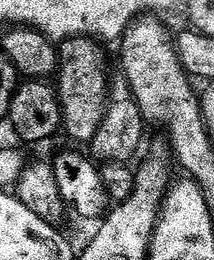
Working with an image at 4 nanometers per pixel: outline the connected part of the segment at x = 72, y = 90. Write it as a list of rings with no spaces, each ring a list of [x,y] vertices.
[[[73,36],[70,40],[62,41],[57,48],[57,95],[61,105],[61,124],[73,139],[83,142],[95,137],[105,111],[103,99],[107,96],[107,76],[103,73],[103,56],[98,46],[94,39]]]

